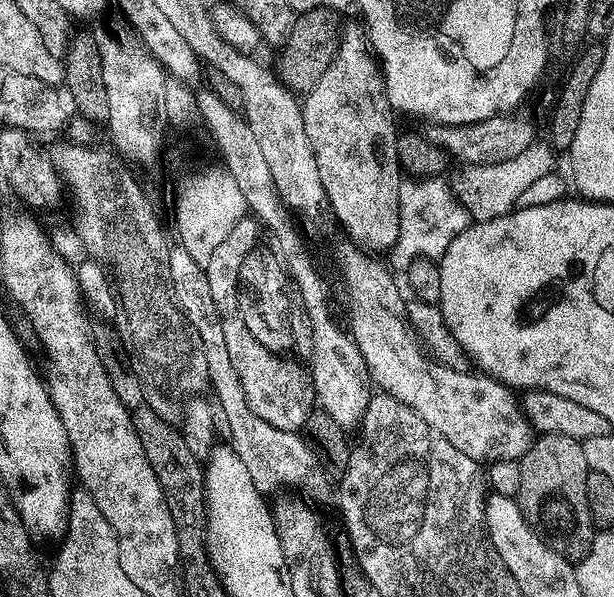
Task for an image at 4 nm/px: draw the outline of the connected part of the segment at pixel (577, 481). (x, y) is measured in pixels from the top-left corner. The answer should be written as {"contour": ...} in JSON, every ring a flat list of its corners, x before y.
{"contour":[[538,434,519,462,521,465,519,474,523,482,519,485,516,500,521,506,523,517,533,526,533,532,552,551,559,553,564,559,580,561,591,549,595,534,591,509,587,505,587,477,590,469,587,465,587,457,583,457,581,440,562,435]]}

